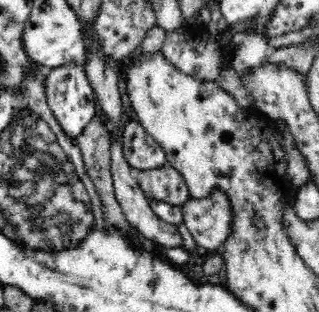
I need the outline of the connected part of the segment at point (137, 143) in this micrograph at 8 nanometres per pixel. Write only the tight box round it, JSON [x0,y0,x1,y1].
[121,120,167,170]

